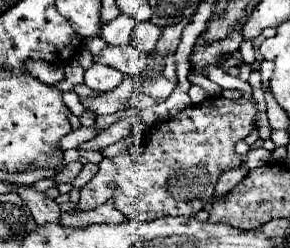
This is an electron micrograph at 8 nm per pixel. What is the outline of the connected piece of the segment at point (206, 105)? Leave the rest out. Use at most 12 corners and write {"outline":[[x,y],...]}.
{"outline":[[207,98],[149,128],[139,154],[103,158],[79,210],[195,216],[255,100]]}

